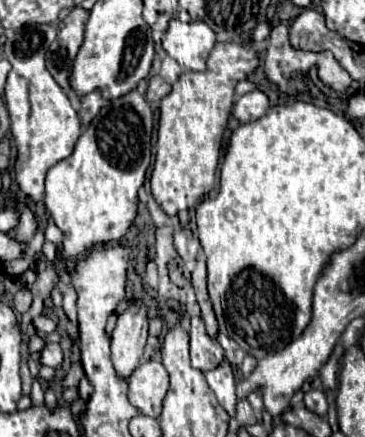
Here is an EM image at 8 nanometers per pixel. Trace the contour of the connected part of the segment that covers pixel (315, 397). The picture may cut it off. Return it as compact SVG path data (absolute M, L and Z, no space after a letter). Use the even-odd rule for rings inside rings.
M312 389L304 395L304 405L314 411L316 415L326 415L326 409L328 409L328 403L326 403L326 395L324 391L320 389Z

